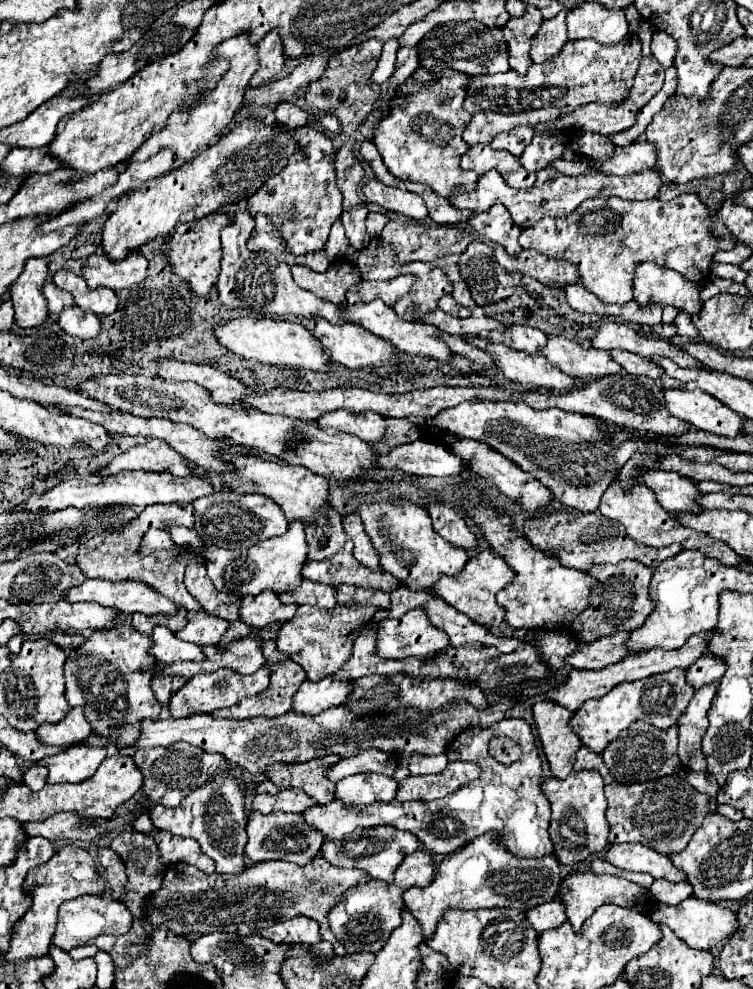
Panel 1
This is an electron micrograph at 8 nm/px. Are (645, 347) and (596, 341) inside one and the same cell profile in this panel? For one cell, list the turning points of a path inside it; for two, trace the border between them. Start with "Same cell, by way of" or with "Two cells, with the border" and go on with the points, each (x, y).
Same cell, by way of (620, 341)

